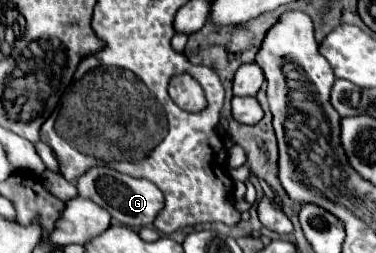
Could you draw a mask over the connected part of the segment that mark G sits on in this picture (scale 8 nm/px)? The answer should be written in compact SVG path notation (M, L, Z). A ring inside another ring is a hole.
M90 167L84 175L76 179L76 189L80 197L98 203L102 209L106 209L112 215L114 221L118 221L120 225L128 225L128 227L140 229L140 227L152 225L158 211L164 207L164 195L154 183L150 183L148 179L128 177L110 167Z

